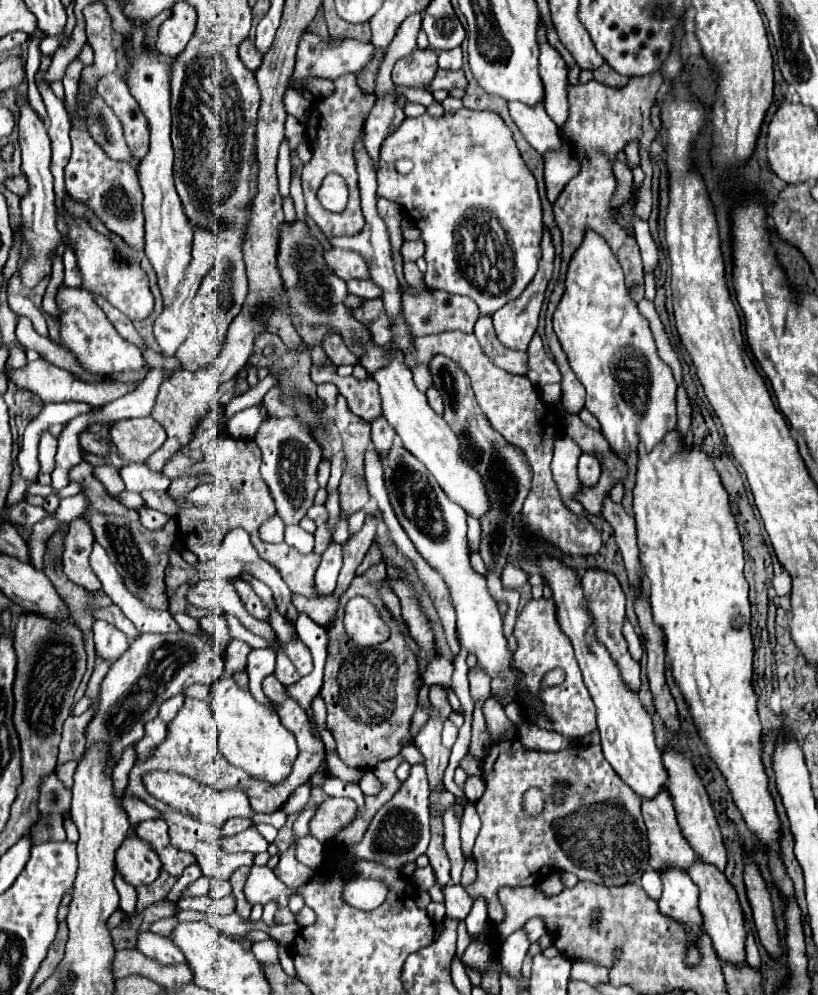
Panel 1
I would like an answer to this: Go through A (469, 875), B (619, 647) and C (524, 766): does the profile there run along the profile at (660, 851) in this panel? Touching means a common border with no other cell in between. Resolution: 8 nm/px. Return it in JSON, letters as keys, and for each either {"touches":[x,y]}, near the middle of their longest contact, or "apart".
{"A":"apart","B":"apart","C":{"touches":[646,831]}}

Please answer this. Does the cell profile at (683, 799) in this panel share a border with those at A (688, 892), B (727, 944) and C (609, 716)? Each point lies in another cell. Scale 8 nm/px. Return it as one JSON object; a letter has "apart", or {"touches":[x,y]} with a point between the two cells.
{"A":"apart","B":{"touches":[709,862]},"C":{"touches":[664,768]}}

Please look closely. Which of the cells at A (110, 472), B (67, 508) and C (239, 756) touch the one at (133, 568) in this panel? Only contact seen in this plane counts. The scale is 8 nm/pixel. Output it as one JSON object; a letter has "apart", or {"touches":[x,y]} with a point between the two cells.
{"A":{"touches":[103,486]},"B":{"touches":[85,506]},"C":"apart"}

